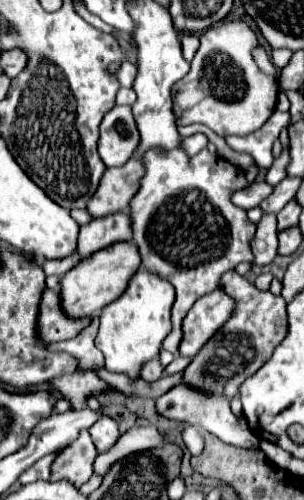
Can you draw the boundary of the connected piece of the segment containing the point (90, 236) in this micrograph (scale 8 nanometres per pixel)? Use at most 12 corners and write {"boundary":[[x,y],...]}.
{"boundary":[[127,213],[83,225],[75,253],[87,257],[131,241]]}

